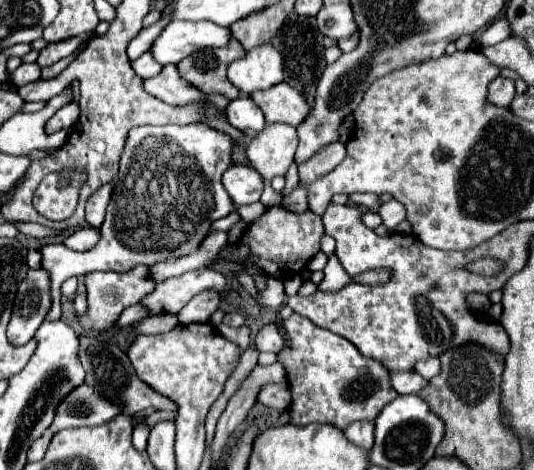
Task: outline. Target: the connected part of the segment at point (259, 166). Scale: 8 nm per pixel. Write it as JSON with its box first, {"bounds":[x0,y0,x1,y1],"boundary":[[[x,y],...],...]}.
{"bounds":[247,123,297,183],"boundary":[[[267,123],[263,133],[255,135],[247,145],[247,157],[265,183],[275,175],[285,175],[297,151],[297,133],[291,125]]]}

